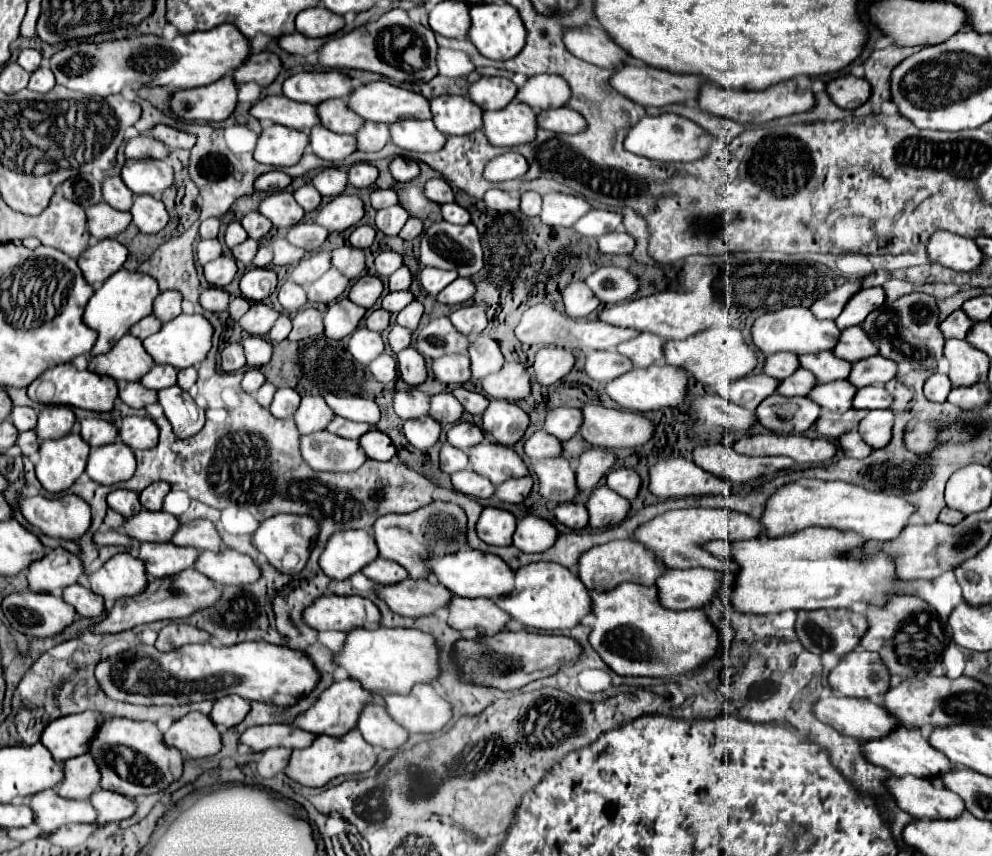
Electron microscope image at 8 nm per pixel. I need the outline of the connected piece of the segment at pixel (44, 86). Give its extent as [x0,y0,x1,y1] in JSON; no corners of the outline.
[27,66,55,92]

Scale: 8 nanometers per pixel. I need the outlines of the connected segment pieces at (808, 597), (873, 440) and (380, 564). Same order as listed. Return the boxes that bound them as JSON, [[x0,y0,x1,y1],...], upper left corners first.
[[703,528,903,614],[859,410,893,448],[361,558,409,584]]

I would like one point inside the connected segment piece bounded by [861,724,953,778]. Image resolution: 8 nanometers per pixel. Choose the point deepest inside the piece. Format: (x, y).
(903, 751)

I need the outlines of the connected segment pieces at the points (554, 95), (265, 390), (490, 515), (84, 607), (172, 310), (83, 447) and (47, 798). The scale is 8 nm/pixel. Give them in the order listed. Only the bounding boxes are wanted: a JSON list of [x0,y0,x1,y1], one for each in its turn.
[[517,74,569,112],[253,382,275,406],[477,508,515,546],[63,584,105,618],[153,292,181,322],[35,434,89,492],[29,790,97,832]]

